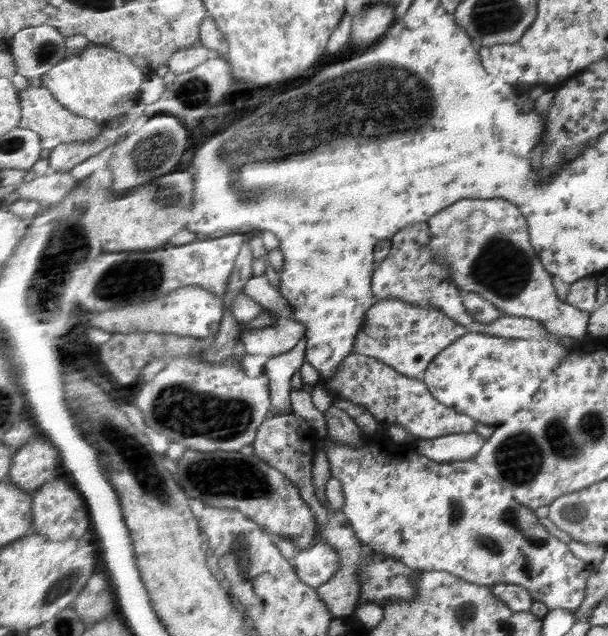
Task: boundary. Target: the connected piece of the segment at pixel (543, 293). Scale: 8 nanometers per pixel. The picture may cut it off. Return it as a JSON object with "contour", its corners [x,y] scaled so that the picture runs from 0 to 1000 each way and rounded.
{"contour":[[[831,311],[758,313],[719,333],[709,344],[701,346],[701,351],[709,360],[714,404],[742,425],[742,442],[760,461],[778,459],[796,467],[831,495],[887,503],[905,522],[921,528],[939,528],[942,535],[956,535],[967,525],[970,492],[951,487],[916,467],[908,429],[895,421],[873,381],[868,346],[850,322]]]}

